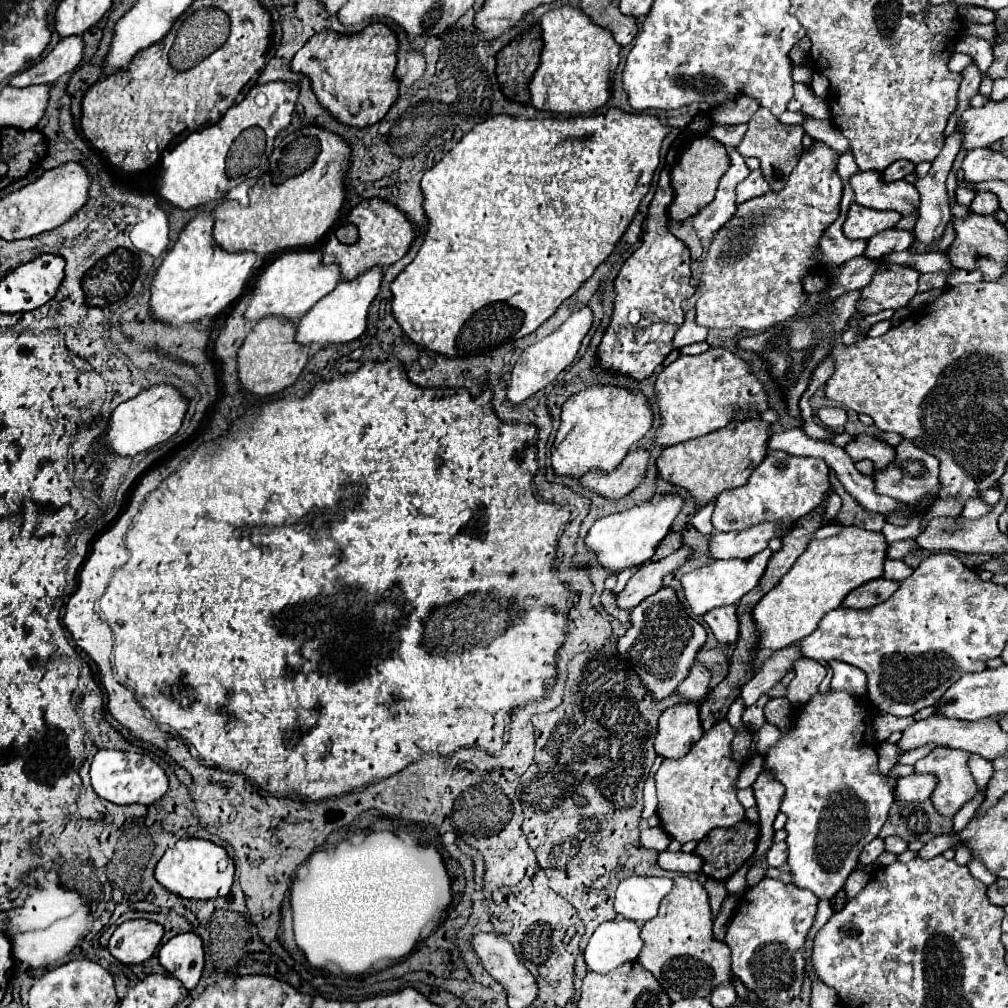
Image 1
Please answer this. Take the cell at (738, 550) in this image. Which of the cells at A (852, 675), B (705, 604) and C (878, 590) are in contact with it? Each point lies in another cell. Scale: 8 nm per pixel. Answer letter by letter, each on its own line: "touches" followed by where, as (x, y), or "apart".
A: apart
B: touches (741, 558)
C: apart

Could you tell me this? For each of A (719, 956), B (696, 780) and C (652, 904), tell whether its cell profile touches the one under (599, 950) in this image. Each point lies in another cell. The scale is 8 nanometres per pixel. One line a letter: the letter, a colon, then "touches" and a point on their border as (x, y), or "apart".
A: touches (642, 943)
B: apart
C: touches (630, 920)

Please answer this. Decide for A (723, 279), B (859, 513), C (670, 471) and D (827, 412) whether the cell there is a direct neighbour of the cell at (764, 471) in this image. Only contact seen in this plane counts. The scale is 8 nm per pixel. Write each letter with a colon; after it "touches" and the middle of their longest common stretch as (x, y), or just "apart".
A: apart
B: touches (828, 480)
C: touches (745, 482)
D: apart

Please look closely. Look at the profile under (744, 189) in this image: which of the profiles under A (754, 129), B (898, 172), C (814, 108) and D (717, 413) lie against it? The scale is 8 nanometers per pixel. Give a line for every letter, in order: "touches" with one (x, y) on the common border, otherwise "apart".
A: touches (765, 179)
B: apart
C: apart
D: apart

